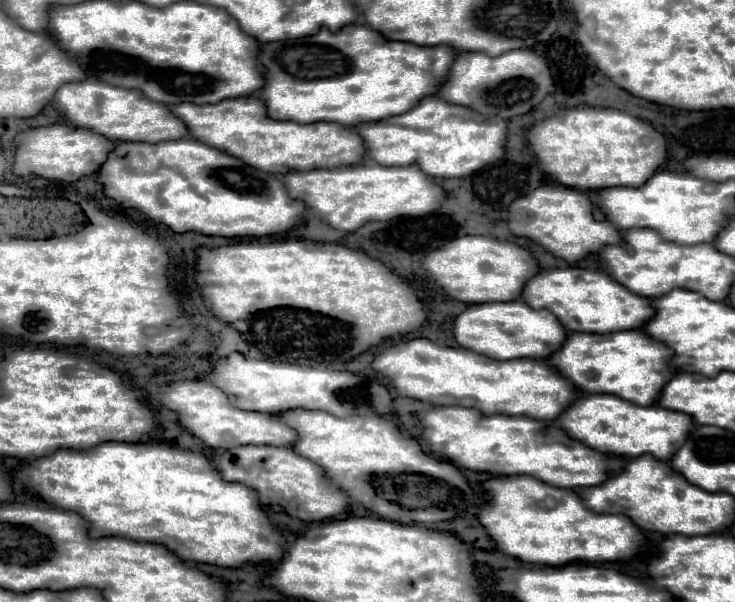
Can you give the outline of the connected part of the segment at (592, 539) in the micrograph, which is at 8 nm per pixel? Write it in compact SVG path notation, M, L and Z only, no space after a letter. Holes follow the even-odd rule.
M498 476L498 478L488 478L486 482L480 484L480 490L486 492L488 500L484 506L480 506L476 518L478 522L486 528L488 536L496 542L498 550L518 558L528 564L546 564L546 566L564 566L574 560L582 562L616 562L616 560L626 560L636 556L638 552L646 550L646 538L642 532L632 524L632 520L624 514L596 514L588 510L578 494L574 490L560 490L556 486L548 486L546 482L540 482L536 478L528 476ZM552 496L552 498L562 498L562 502L552 508L540 508L536 502Z

